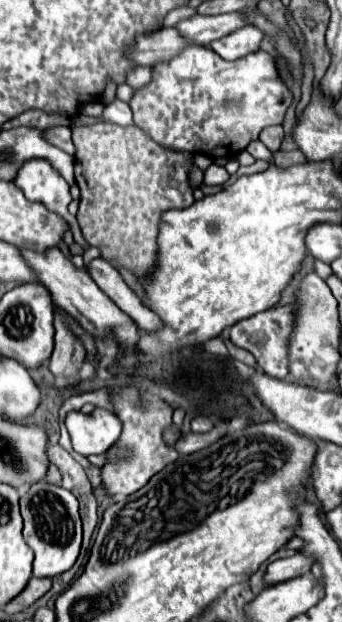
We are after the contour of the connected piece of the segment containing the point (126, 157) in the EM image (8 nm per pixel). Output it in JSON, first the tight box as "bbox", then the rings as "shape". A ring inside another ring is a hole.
{"bbox":[73,122,193,276],"shape":[[[97,122],[91,126],[73,126],[73,142],[77,148],[75,180],[81,190],[77,222],[81,226],[83,238],[91,246],[99,246],[101,256],[109,260],[115,268],[125,266],[135,276],[143,276],[155,264],[153,260],[157,252],[155,238],[161,212],[193,204],[193,188],[189,186],[191,154],[161,148],[155,140],[149,140],[149,136],[145,136],[145,132],[141,132],[137,126],[123,128],[105,122]]]}

